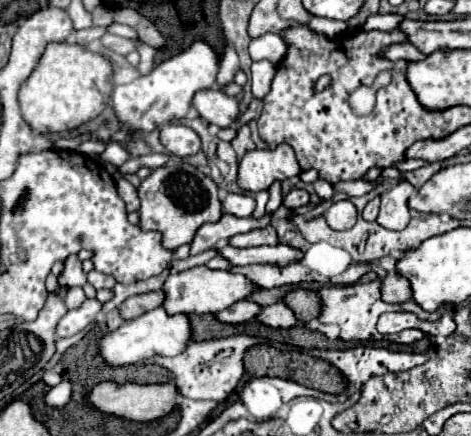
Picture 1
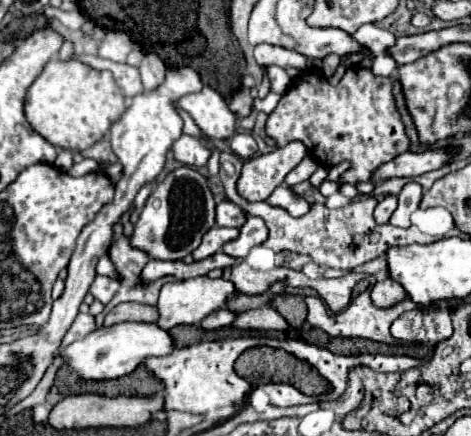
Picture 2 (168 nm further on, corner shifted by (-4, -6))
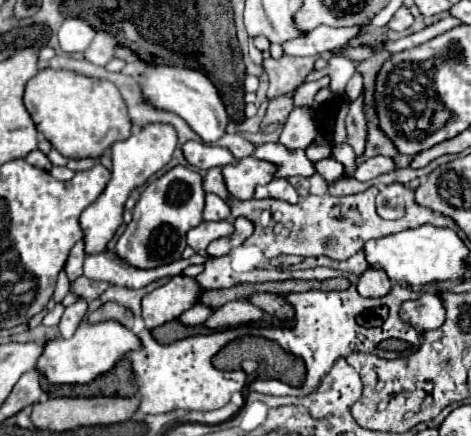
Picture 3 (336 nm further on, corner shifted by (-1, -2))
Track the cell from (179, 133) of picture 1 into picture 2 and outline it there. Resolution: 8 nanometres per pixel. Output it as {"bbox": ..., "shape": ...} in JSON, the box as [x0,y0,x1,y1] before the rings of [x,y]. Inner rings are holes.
{"bbox":[171,134,211,168],"shape":[[[183,134],[179,140],[175,140],[171,150],[173,150],[177,162],[181,162],[185,166],[193,166],[193,168],[205,166],[211,156],[211,152],[197,138],[187,136],[187,134]]]}

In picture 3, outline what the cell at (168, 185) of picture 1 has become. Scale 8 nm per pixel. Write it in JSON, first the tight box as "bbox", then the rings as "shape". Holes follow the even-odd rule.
{"bbox":[116,166,202,270],"shape":[[[186,166],[170,168],[164,176],[150,182],[140,194],[132,210],[132,222],[116,242],[116,254],[140,270],[150,270],[154,266],[164,266],[180,260],[186,248],[186,232],[202,222],[202,210],[202,176]]]}

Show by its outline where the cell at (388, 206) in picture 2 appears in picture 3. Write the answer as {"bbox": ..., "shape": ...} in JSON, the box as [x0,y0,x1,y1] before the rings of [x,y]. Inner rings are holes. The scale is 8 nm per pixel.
{"bbox":[376,182,412,220],"shape":[[[400,182],[382,186],[380,194],[376,198],[378,214],[386,220],[398,220],[406,214],[406,206],[408,206],[410,198],[412,198],[412,190]]]}

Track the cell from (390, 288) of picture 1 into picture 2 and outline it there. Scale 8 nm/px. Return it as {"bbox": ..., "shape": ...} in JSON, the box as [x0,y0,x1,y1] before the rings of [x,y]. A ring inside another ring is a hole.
{"bbox":[371,278,405,308],"shape":[[[385,278],[383,282],[377,282],[375,288],[371,288],[371,300],[379,308],[389,308],[405,300],[405,288],[399,282],[393,282],[393,278]]]}

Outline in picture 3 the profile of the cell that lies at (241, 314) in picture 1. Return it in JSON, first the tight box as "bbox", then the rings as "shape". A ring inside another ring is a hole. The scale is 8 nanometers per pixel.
{"bbox":[178,302,212,326],"shape":[[[196,302],[178,316],[178,322],[182,322],[184,326],[196,326],[196,324],[204,324],[210,314],[212,314],[210,306],[204,306],[204,304]]]}

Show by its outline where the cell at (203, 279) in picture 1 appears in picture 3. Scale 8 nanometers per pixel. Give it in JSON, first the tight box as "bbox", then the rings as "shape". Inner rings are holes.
{"bbox":[142,276,202,330],"shape":[[[174,276],[164,286],[142,298],[142,320],[148,330],[176,320],[184,310],[198,302],[202,288],[194,278]]]}

